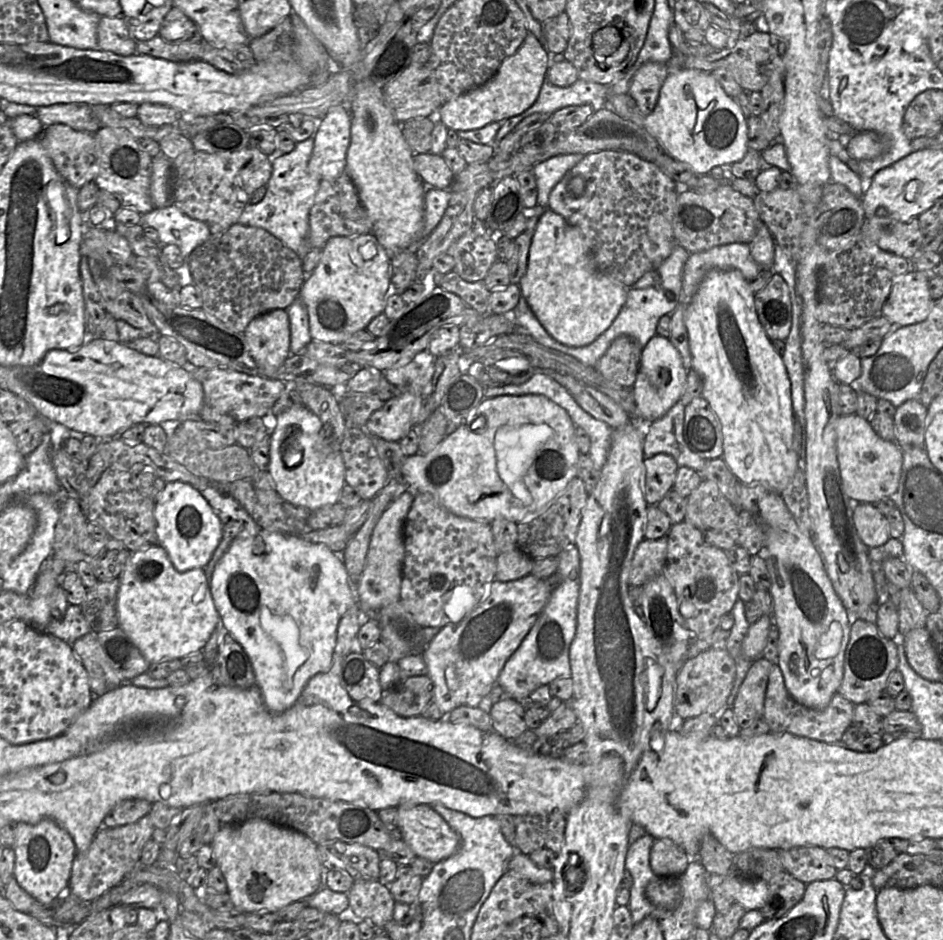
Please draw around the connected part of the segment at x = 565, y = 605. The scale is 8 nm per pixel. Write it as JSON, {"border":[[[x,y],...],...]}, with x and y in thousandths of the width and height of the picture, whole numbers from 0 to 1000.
{"border":[[[603,580],[592,589],[595,621],[584,630],[572,657],[564,666],[549,690],[536,705],[527,722],[537,741],[562,747],[561,739],[575,729],[582,729],[592,721],[606,720],[604,686],[612,669],[613,638],[615,631],[615,589],[610,580]]]}

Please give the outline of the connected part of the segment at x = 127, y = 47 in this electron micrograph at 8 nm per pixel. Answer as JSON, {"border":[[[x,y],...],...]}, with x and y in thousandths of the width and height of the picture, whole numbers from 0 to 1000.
{"border":[[[107,17],[103,30],[103,45],[105,52],[108,54],[128,60],[145,57],[145,44],[137,33],[133,17]]]}

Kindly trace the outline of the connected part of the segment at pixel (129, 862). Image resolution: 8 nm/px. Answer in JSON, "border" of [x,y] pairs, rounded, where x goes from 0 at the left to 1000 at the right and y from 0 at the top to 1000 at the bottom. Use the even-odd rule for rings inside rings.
{"border":[[[157,867],[140,877],[121,881],[107,880],[89,906],[81,906],[70,949],[99,959],[129,938],[147,916],[151,903],[160,894],[163,879]]]}

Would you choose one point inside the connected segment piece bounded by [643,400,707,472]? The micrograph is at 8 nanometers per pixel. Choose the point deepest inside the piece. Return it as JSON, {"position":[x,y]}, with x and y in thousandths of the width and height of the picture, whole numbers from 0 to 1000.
{"position":[705,463]}

